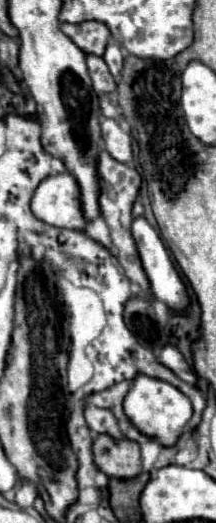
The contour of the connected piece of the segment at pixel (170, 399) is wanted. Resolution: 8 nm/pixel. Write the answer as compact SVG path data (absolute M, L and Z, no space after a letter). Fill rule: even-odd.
M137 375L133 379L133 387L125 397L123 409L127 419L133 423L135 429L139 429L139 433L163 447L173 447L177 443L177 439L183 435L183 427L187 425L193 413L189 399L179 389L159 379L151 379L147 375Z

